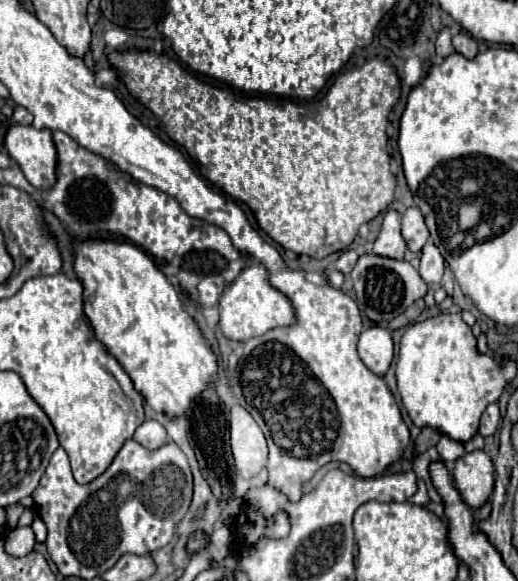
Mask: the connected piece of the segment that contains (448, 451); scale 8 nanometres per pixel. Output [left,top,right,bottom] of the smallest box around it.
[437,435,465,463]

